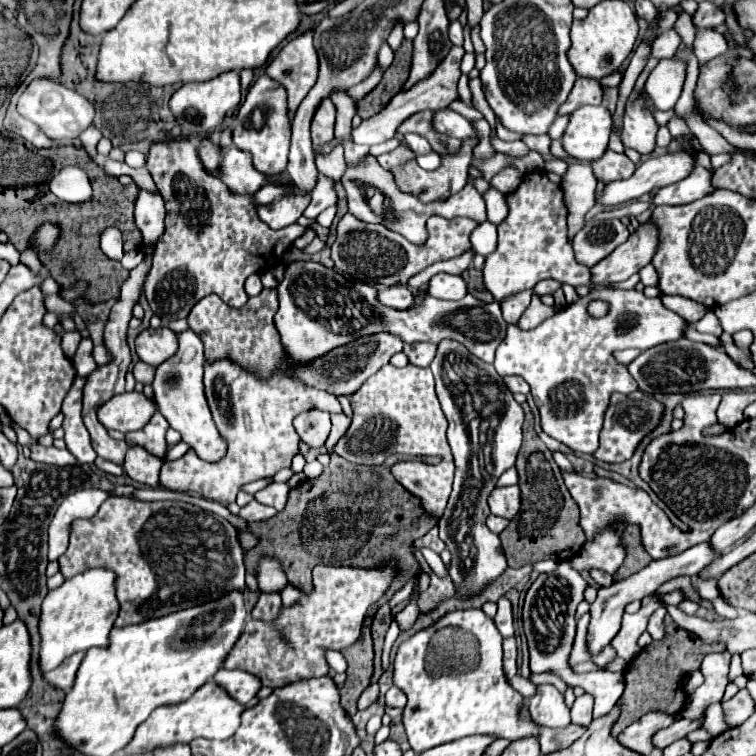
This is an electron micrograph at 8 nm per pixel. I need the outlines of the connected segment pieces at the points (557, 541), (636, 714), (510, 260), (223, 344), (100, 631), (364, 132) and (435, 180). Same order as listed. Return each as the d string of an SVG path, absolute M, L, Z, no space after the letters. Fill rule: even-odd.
M524 402L524 444L516 458L516 470L520 476L520 490L522 494L522 510L520 514L510 520L510 524L500 532L502 548L508 558L510 568L522 568L524 564L534 564L538 560L562 560L562 552L570 552L572 538L574 538L574 522L578 520L578 504L570 496L568 488L564 486L562 472L552 458L552 452L540 442L538 434L534 432L534 416Z
M668 616L668 640L652 642L652 650L642 650L632 662L630 668L624 674L626 690L622 694L622 714L620 720L612 728L612 736L618 736L626 726L630 726L634 720L642 718L648 712L660 710L666 714L678 714L686 706L686 694L682 690L682 680L686 674L690 674L690 668L698 668L702 658L712 652L712 646L698 640L688 634L686 630L678 628L674 620Z
M530 172L524 176L524 182L518 186L518 190L506 194L506 200L510 214L498 226L496 252L490 254L484 264L484 284L496 300L526 288L534 288L536 282L544 278L552 278L574 288L580 284L596 288L596 284L590 282L590 266L574 260L574 250L566 240L568 208L564 204L560 186L552 184L544 172Z
M264 288L260 296L250 298L248 304L242 306L240 310L226 306L218 296L210 294L192 308L188 322L190 328L204 342L204 356L208 362L222 356L230 356L246 370L258 372L258 376L268 378L282 364L282 356L284 356L280 336L272 320L276 308L278 308L278 294L276 290L268 290L268 288Z
M88 568L86 572L76 574L74 578L66 580L62 586L48 592L48 596L44 598L42 616L40 616L42 672L50 672L74 652L80 652L80 650L86 652L88 648L94 648L94 646L108 648L108 636L120 612L120 604L114 592L114 580L116 576L110 568Z
M454 46L454 48L448 52L448 56L444 58L444 62L442 62L426 80L418 82L418 84L416 84L414 88L410 88L408 92L398 92L382 112L374 114L374 116L368 118L368 120L362 120L362 124L360 124L358 128L352 128L352 136L350 136L352 142L354 142L354 144L366 144L366 146L382 144L382 142L394 138L396 128L398 128L408 116L412 116L412 114L416 114L416 112L422 112L422 110L432 110L432 112L436 112L436 110L448 108L454 100L458 100L458 78L462 76L462 72L460 72L462 56L464 56L464 48Z
M462 140L462 150L456 156L442 158L442 168L434 172L426 172L416 164L416 160L408 160L404 166L392 170L398 188L406 194L414 194L422 200L422 204L446 200L452 194L460 192L466 186L468 166L472 162L474 140Z

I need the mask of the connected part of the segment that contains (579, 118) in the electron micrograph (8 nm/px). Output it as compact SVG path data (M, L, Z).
M582 106L572 112L564 134L564 148L570 156L586 162L598 160L608 148L612 134L612 114L606 106Z

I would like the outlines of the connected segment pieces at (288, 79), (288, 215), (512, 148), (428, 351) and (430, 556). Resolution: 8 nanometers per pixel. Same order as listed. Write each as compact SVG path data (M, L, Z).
M306 32L288 42L272 60L266 74L286 88L290 112L296 112L298 104L318 78L318 54L312 46L312 34Z
M294 194L294 196L278 198L278 200L264 204L264 206L256 206L256 210L258 210L258 216L262 222L266 222L274 230L280 230L280 228L294 224L302 216L302 212L306 210L308 202L310 202L308 196Z
M495 135L490 142L497 152L505 153L512 157L521 158L530 152L530 149L521 140L505 142Z
M418 342L418 344L404 344L404 354L408 356L410 364L414 366L430 366L432 358L436 356L436 346L428 342Z
M422 547L420 548L424 558L426 559L427 563L431 567L431 569L440 577L445 577L448 574L448 570L444 563L442 562L441 558L437 553L432 551L429 548Z

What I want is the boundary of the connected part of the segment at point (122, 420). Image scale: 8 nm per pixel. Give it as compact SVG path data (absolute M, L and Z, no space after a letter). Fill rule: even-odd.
M136 390L114 396L98 410L98 418L108 430L114 428L124 434L144 428L154 414L156 414L154 400L146 398L142 392Z

